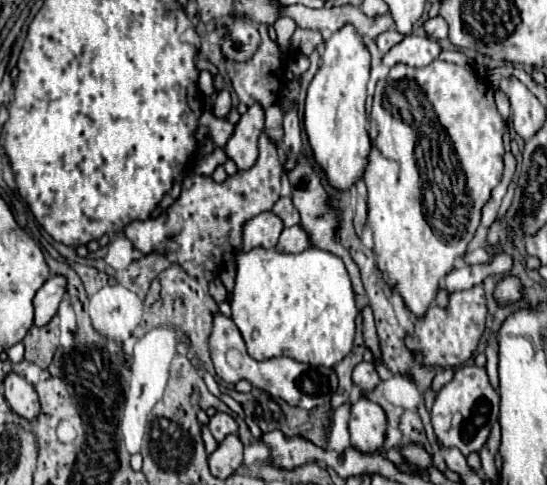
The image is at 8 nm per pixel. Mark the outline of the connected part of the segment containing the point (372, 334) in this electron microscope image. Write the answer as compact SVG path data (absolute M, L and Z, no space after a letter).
M364 307L362 309L362 317L364 317L364 343L372 351L376 363L382 363L378 335L376 335L376 325L374 325L374 317L372 317L372 309L370 307Z

